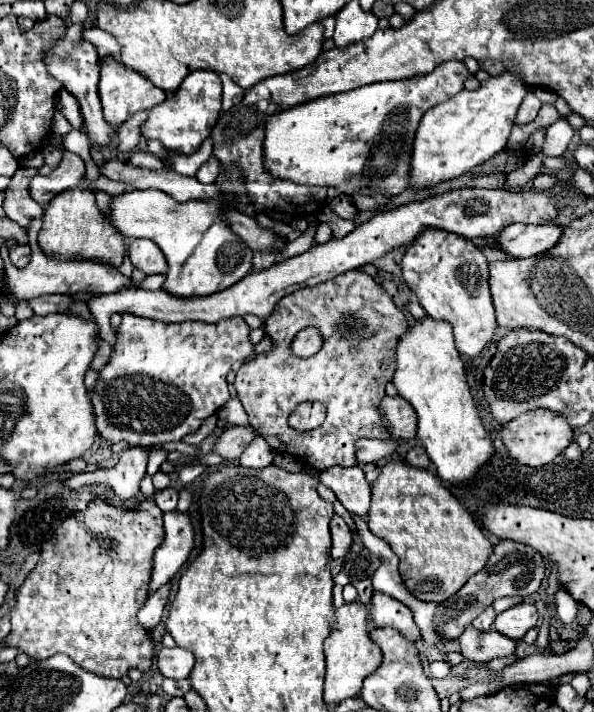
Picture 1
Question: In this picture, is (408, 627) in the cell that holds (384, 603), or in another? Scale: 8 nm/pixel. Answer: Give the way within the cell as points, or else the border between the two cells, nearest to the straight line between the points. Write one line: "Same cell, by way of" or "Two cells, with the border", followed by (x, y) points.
Same cell, by way of (394, 617)

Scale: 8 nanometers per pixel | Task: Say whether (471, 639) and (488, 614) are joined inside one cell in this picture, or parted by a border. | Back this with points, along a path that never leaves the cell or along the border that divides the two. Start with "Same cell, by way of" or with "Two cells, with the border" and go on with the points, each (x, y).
Two cells, with the border (472, 626), (475, 627), (475, 629), (484, 632), (490, 631), (492, 628)

